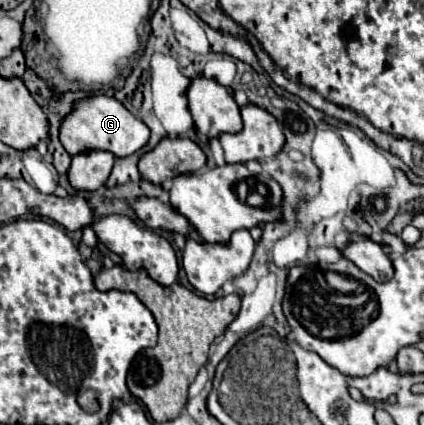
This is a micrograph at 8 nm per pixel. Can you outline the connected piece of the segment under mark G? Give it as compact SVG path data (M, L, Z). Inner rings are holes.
M92 95L76 101L60 125L60 141L70 155L88 149L104 149L116 157L126 157L138 151L148 141L148 137L150 129L140 119L136 119L118 99L106 95Z

